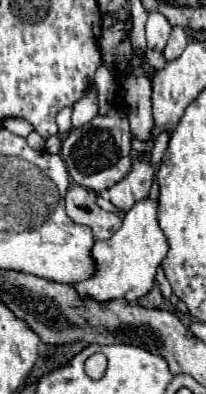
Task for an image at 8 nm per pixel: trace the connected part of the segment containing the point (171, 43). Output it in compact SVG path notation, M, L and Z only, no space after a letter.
M175 27L173 33L171 33L171 37L169 37L169 41L167 41L167 47L165 47L165 51L163 51L165 59L167 59L167 61L177 59L177 57L183 53L183 49L187 47L187 43L189 43L187 29L183 29L183 27Z

